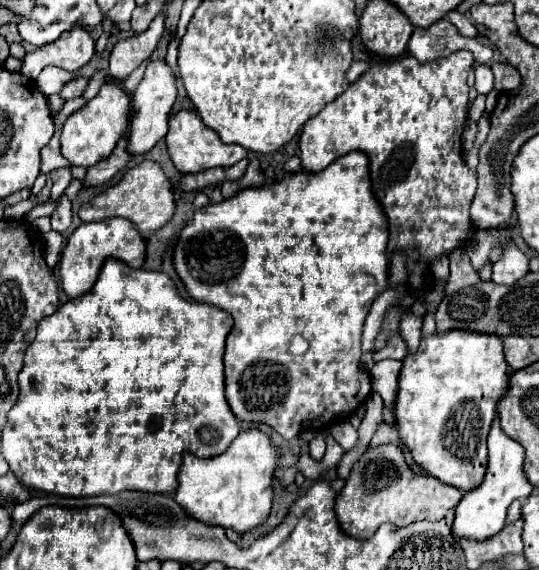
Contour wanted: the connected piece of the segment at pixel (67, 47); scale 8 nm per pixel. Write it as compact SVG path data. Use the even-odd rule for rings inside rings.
M72 27L64 31L56 43L48 43L36 51L30 51L22 59L20 73L36 80L40 71L48 65L56 65L68 71L76 71L90 61L94 55L94 39L84 27Z

